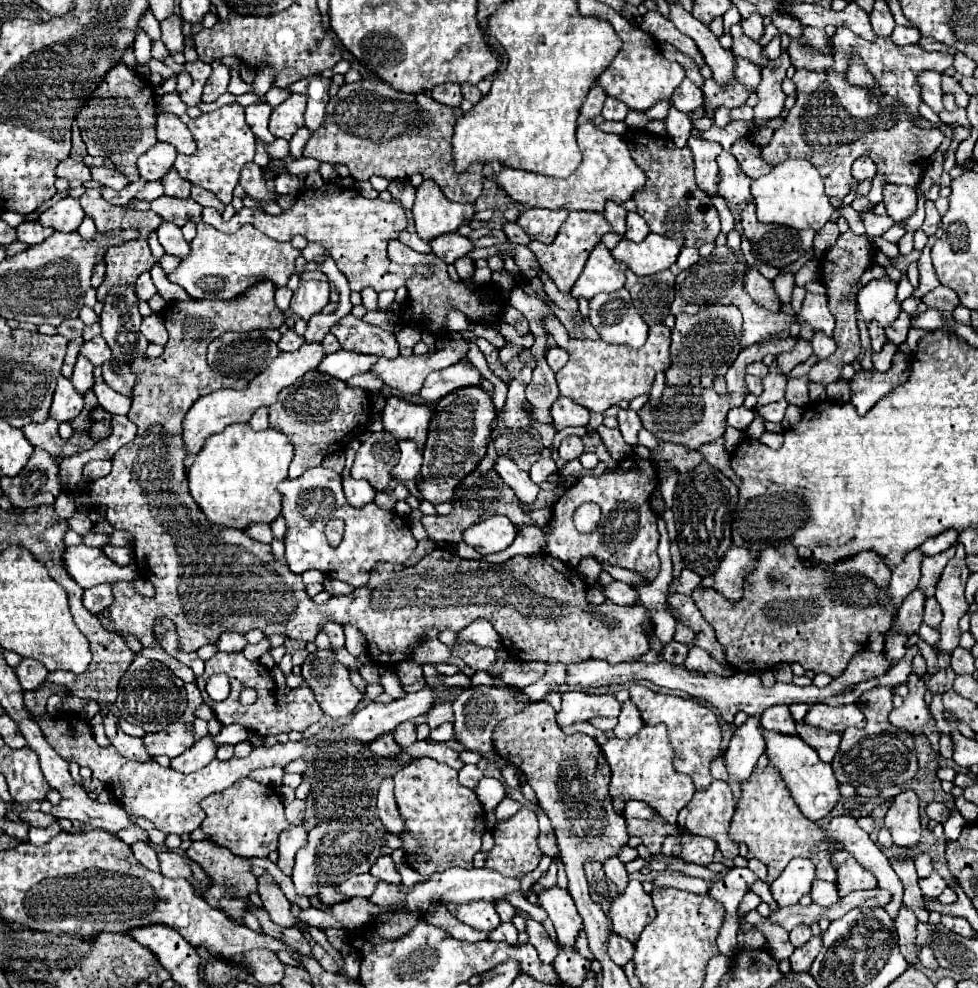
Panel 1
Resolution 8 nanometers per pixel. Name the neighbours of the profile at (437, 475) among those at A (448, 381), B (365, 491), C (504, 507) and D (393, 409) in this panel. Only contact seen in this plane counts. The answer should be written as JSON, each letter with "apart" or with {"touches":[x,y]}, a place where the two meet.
{"A":{"touches":[454,391]},"B":"apart","C":{"touches":[459,482]},"D":{"touches":[428,426]}}

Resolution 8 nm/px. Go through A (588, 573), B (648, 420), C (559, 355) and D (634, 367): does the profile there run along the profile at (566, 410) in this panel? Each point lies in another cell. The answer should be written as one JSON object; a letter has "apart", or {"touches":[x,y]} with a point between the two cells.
{"A":"apart","B":"apart","C":"apart","D":{"touches":[575,402]}}

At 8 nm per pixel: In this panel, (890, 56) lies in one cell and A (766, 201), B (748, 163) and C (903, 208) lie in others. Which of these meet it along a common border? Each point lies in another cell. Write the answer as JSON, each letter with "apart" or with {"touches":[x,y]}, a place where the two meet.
{"A":{"touches":[815,169]},"B":{"touches":[764,158]},"C":{"touches":[901,184]}}

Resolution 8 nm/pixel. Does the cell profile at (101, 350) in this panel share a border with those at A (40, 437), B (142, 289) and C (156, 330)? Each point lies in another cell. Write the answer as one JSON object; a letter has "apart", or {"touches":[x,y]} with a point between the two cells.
{"A":"apart","B":"apart","C":"apart"}

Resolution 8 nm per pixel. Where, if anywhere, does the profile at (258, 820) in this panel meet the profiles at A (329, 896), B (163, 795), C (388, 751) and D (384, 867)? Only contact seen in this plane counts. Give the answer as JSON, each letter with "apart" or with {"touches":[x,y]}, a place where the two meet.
{"A":"apart","B":{"touches":[216,792]},"C":"apart","D":"apart"}

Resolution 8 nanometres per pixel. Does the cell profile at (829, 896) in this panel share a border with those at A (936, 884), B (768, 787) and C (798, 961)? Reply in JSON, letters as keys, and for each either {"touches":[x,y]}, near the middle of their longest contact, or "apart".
{"A":"apart","B":{"touches":[825,880]},"C":"apart"}

